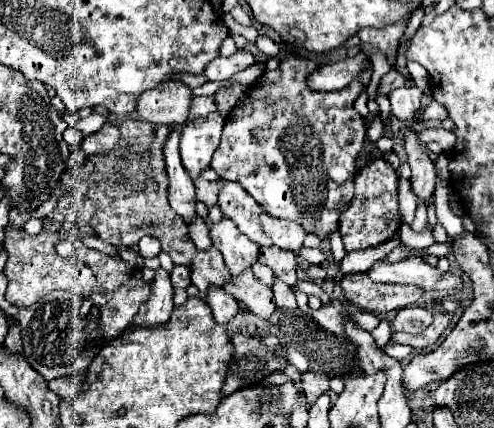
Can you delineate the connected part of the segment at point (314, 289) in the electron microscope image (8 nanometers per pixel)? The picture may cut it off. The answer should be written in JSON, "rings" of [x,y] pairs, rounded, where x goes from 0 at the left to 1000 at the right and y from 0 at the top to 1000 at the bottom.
{"rings":[[[632,657],[601,659],[597,671],[613,685],[619,685],[619,689],[638,689],[648,696],[652,715],[658,715],[668,703],[664,687],[652,675],[652,671]]]}

